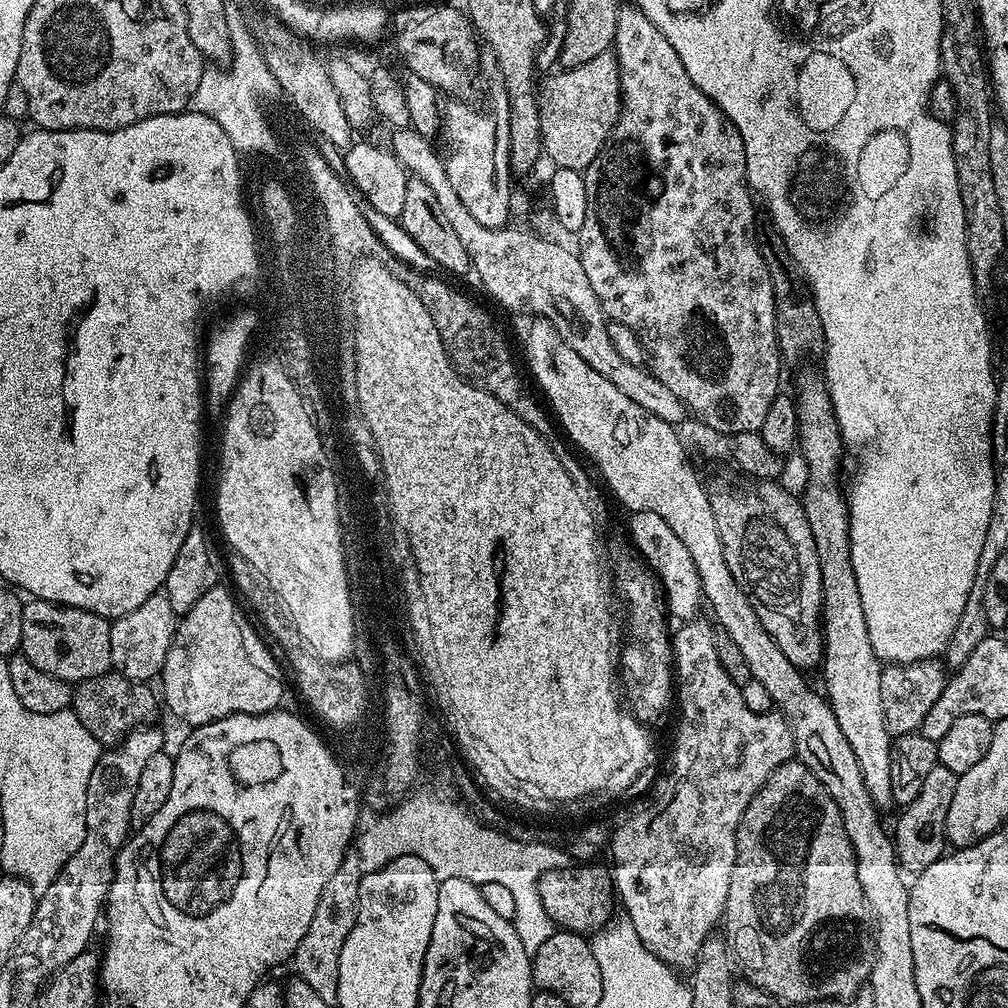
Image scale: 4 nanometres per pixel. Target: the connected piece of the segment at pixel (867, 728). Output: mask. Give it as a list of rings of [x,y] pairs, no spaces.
[[[808,372],[800,380],[800,393],[795,393],[800,427],[799,455],[804,455],[808,467],[808,485],[802,503],[822,574],[822,631],[824,634],[823,695],[838,718],[838,727],[862,770],[862,782],[870,790],[877,808],[887,810],[894,801],[890,790],[890,754],[893,736],[886,730],[886,714],[882,710],[882,662],[870,646],[870,630],[866,630],[866,614],[862,614],[862,594],[858,594],[858,578],[854,578],[854,562],[850,558],[848,501],[840,489],[840,459],[846,445],[840,437],[840,427],[832,409],[828,385]]]

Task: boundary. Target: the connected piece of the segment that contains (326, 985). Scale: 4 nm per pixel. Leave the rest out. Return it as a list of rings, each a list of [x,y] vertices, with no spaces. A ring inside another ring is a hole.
[[[356,854],[344,857],[342,866],[322,886],[322,898],[318,898],[318,910],[314,910],[314,918],[310,918],[310,930],[306,930],[306,938],[296,948],[294,965],[295,975],[322,998],[329,1006],[335,1005],[338,998],[338,960],[342,954],[342,942],[346,942],[346,934],[356,921],[356,907],[358,906],[358,890],[360,889],[361,870],[359,858]]]

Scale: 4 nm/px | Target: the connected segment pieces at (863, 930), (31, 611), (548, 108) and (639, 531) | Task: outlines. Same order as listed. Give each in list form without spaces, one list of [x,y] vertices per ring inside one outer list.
[[[793,758],[787,760],[782,766],[778,766],[766,778],[766,782],[754,794],[750,806],[740,819],[740,825],[736,831],[736,865],[734,874],[730,874],[730,894],[726,898],[724,915],[722,917],[722,928],[726,933],[727,943],[730,945],[731,955],[744,967],[747,983],[770,993],[774,999],[788,1004],[815,1005],[818,1000],[851,1000],[857,992],[867,985],[868,975],[876,961],[876,933],[872,923],[872,914],[868,910],[868,899],[862,892],[859,881],[858,866],[854,858],[854,850],[850,846],[850,838],[846,838],[846,830],[842,826],[842,814],[830,798],[830,794],[814,778],[814,774],[808,767]]]
[[[32,598],[22,610],[20,652],[30,658],[30,662],[34,662],[38,670],[46,670],[46,674],[54,674],[54,678],[62,678],[75,686],[81,680],[98,678],[112,668],[111,629],[109,617],[99,616],[90,610]]]
[[[609,50],[582,62],[577,68],[564,68],[538,88],[543,151],[556,168],[583,172],[598,158],[620,118],[620,67],[615,51]]]
[[[633,512],[630,519],[632,521],[626,524],[630,539],[637,550],[648,559],[648,565],[652,567],[652,573],[660,579],[660,585],[664,588],[664,598],[668,601],[669,617],[676,622],[697,619],[701,615],[700,604],[702,608],[705,598],[702,582],[698,578],[698,569],[695,568],[694,561],[690,558],[690,550],[686,550],[686,545],[679,540],[678,534],[674,534],[674,530],[670,530],[670,526],[666,526],[666,521],[658,514],[653,512]]]

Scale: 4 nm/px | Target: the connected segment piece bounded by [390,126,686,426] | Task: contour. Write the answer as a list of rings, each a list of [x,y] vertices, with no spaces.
[[[411,126],[397,128],[391,133],[390,151],[402,162],[409,173],[425,180],[434,190],[434,198],[438,198],[438,206],[442,206],[442,214],[450,222],[452,229],[458,233],[466,254],[470,254],[471,271],[480,275],[484,288],[496,300],[501,300],[508,308],[516,308],[519,304],[529,304],[541,320],[549,320],[558,330],[558,334],[602,378],[614,382],[626,398],[634,398],[642,410],[662,418],[662,422],[680,426],[686,417],[684,403],[669,390],[657,376],[645,367],[630,366],[614,350],[614,342],[610,342],[608,320],[605,317],[598,294],[594,294],[594,286],[590,286],[590,278],[586,278],[586,270],[582,270],[582,262],[575,251],[572,252],[564,244],[555,244],[544,234],[524,228],[487,228],[482,222],[470,218],[470,210],[462,206],[462,198],[458,198],[454,186],[450,186],[450,178],[446,178],[444,161],[441,153],[432,149],[433,141],[427,136],[418,134]]]

